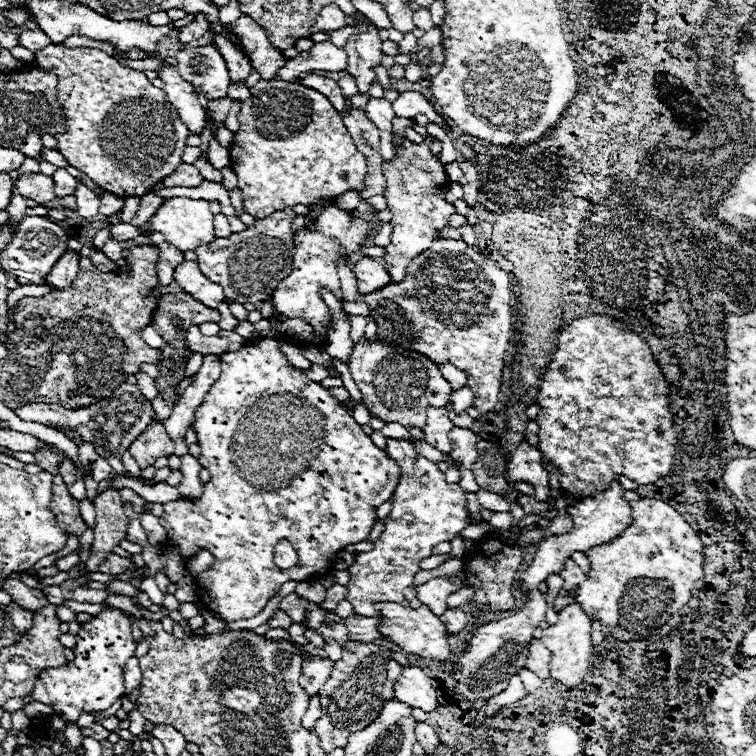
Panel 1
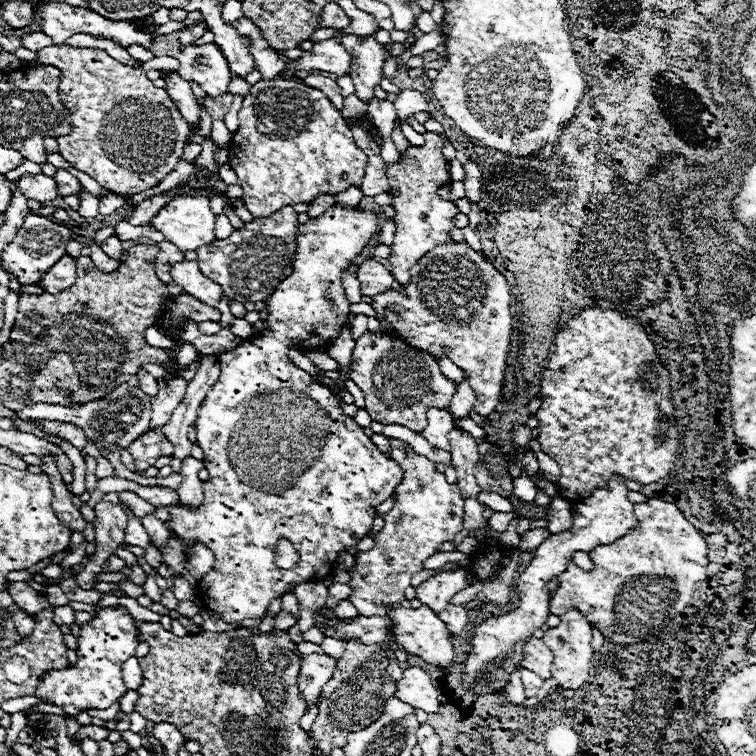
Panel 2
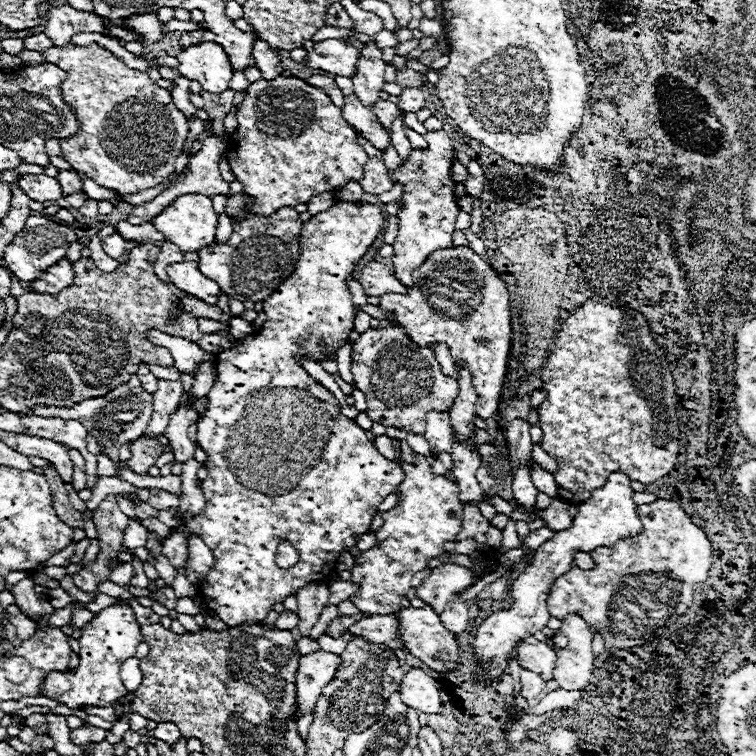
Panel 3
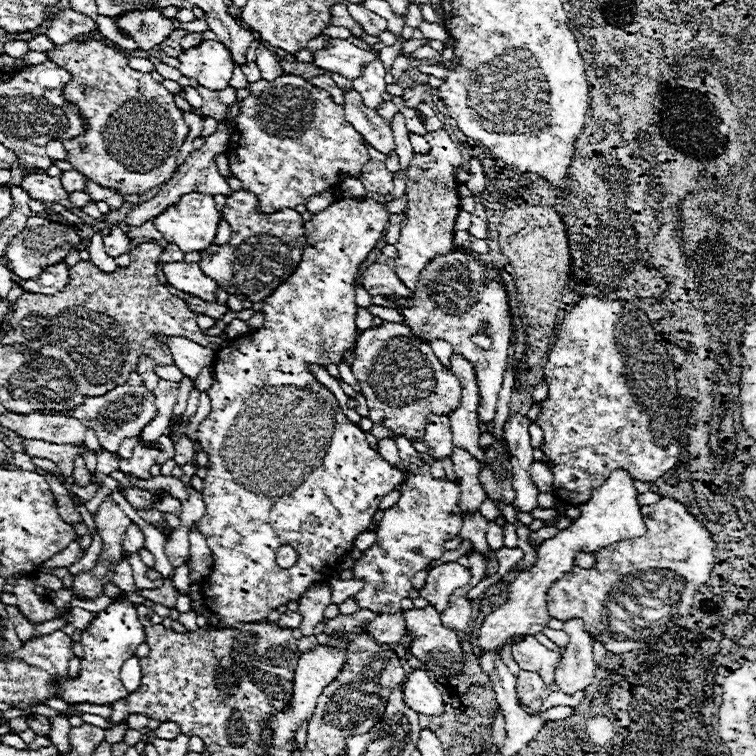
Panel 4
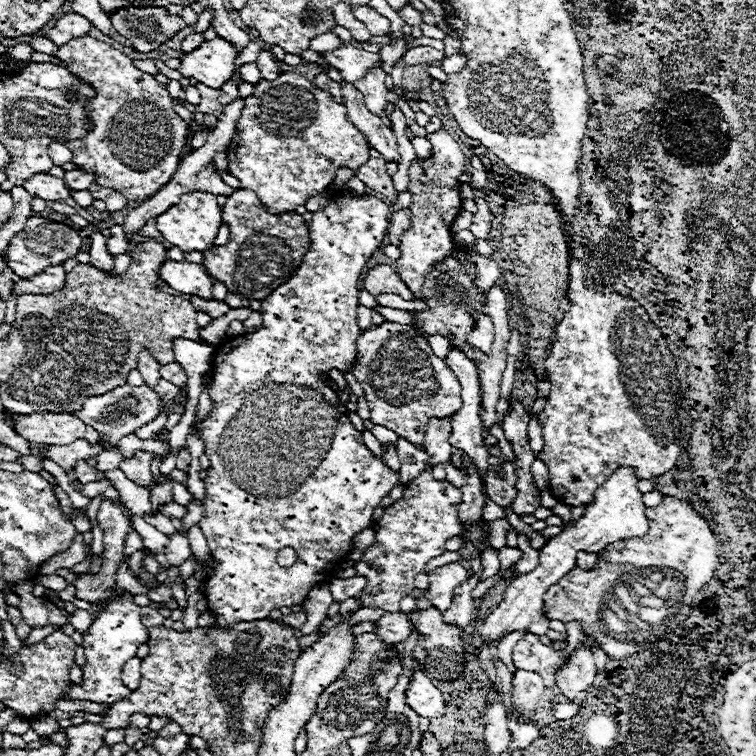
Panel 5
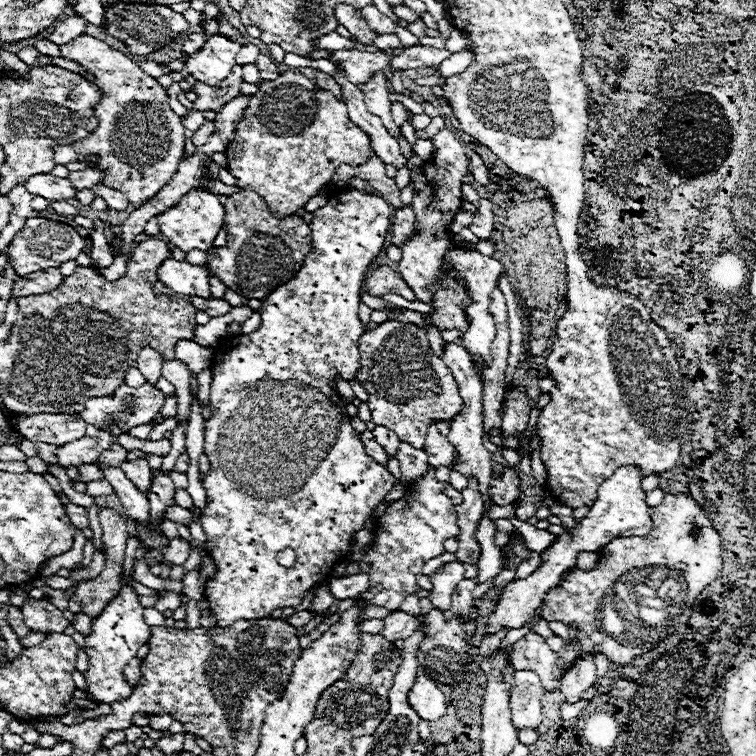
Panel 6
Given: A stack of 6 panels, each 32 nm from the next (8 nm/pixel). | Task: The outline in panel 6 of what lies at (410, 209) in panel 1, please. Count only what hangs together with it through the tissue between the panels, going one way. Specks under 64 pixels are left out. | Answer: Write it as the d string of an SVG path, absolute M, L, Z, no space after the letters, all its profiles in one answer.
M446 128L440 130L434 138L434 160L426 160L422 166L414 168L410 174L412 178L412 210L416 214L416 232L400 246L402 260L398 262L398 272L406 280L406 284L412 288L416 298L420 302L430 302L432 296L426 292L426 284L436 280L440 274L440 262L446 254L446 250L452 248L452 242L448 238L448 226L454 220L454 216L460 212L462 206L462 176L468 174L468 156L464 154L462 144L454 138L452 132Z

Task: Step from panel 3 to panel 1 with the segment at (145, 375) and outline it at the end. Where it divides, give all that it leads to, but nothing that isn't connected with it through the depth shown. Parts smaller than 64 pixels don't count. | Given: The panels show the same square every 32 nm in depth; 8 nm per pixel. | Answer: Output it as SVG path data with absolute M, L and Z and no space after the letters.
M138 372L138 374L136 374L136 388L138 388L148 400L154 400L154 398L158 396L158 390L156 390L156 386L154 386L154 380L152 380L148 374L144 374L144 372Z

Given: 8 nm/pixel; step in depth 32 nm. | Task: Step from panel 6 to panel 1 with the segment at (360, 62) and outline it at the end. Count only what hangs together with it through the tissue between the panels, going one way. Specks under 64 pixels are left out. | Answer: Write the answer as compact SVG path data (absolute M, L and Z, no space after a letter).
M318 42L314 44L312 50L300 52L296 58L288 58L286 64L274 74L276 80L286 80L286 82L296 82L298 76L304 72L312 70L330 70L330 72L340 72L346 68L346 52L336 48L330 42Z

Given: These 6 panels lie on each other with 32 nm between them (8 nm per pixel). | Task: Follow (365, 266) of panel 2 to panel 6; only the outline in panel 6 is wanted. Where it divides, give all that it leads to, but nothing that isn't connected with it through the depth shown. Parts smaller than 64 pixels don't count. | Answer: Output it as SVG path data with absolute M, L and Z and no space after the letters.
M380 266L372 270L366 280L364 280L364 290L372 296L382 296L382 294L398 294L406 300L416 300L414 292L410 286L402 280L398 272L394 272L390 266Z

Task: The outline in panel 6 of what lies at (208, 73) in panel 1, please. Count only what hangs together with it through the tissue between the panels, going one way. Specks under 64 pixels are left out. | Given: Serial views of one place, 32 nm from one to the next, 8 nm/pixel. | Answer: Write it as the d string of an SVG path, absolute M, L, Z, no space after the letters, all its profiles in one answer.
M212 36L196 54L184 58L182 76L192 76L208 86L218 86L230 76L240 48L238 42L232 42L226 36Z

